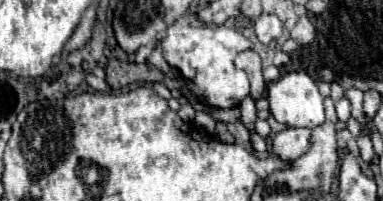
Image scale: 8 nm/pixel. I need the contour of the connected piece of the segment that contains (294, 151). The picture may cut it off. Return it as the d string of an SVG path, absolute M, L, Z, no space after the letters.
M288 128L284 132L272 134L274 154L282 160L296 160L310 150L310 128Z

